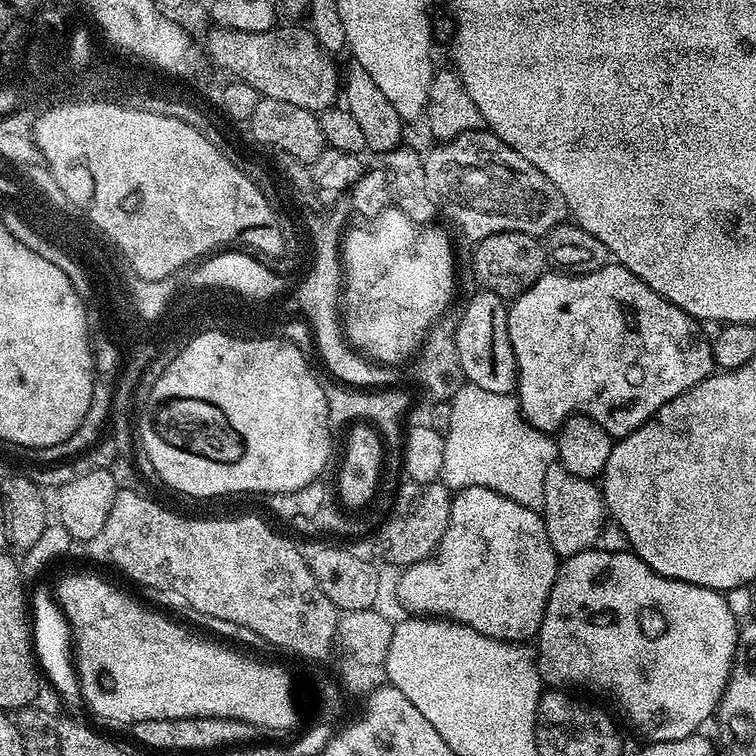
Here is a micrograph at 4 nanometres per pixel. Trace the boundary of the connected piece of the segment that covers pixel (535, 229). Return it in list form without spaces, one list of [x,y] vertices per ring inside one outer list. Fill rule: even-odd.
[[[477,130],[460,133],[453,140],[437,143],[434,147],[437,148],[423,153],[430,193],[442,202],[443,208],[459,220],[472,236],[485,240],[494,234],[521,232],[544,238],[550,230],[565,223],[569,211],[558,186],[554,186],[554,182],[550,182],[550,178],[538,170],[538,166],[526,162],[518,150],[506,146],[506,142],[502,142],[502,138],[492,132]]]

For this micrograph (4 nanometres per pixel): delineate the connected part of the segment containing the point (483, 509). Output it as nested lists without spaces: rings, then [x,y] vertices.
[[[474,486],[459,489],[453,495],[452,509],[450,510],[450,522],[446,526],[446,534],[442,534],[442,542],[436,549],[434,555],[422,562],[412,564],[399,573],[400,581],[396,584],[396,596],[404,603],[405,613],[419,614],[424,618],[443,618],[445,620],[455,620],[458,624],[469,624],[474,630],[486,634],[495,640],[511,640],[513,642],[528,642],[528,639],[535,637],[542,626],[544,611],[550,598],[550,590],[556,581],[558,571],[558,557],[550,546],[547,538],[546,526],[544,525],[541,513],[534,508],[527,508],[486,486]]]

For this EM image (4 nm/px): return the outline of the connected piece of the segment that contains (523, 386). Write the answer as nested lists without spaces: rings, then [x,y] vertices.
[[[609,262],[606,266],[602,266],[602,270],[594,270],[590,274],[582,274],[581,276],[574,276],[559,270],[545,271],[544,275],[538,278],[538,282],[534,282],[534,286],[526,289],[521,296],[515,297],[507,305],[507,309],[508,337],[516,359],[514,392],[519,399],[520,412],[524,415],[524,421],[540,432],[556,434],[571,416],[578,414],[593,419],[613,438],[628,436],[634,430],[638,430],[638,426],[647,422],[662,405],[670,402],[670,398],[678,398],[678,394],[698,386],[698,382],[702,382],[714,372],[712,340],[708,336],[704,337],[704,332],[700,329],[703,327],[698,321],[690,314],[683,312],[678,306],[674,306],[666,298],[662,298],[662,294],[650,290],[650,286],[646,286],[646,282],[642,282],[642,278],[630,274],[630,270],[626,270],[615,262]]]

